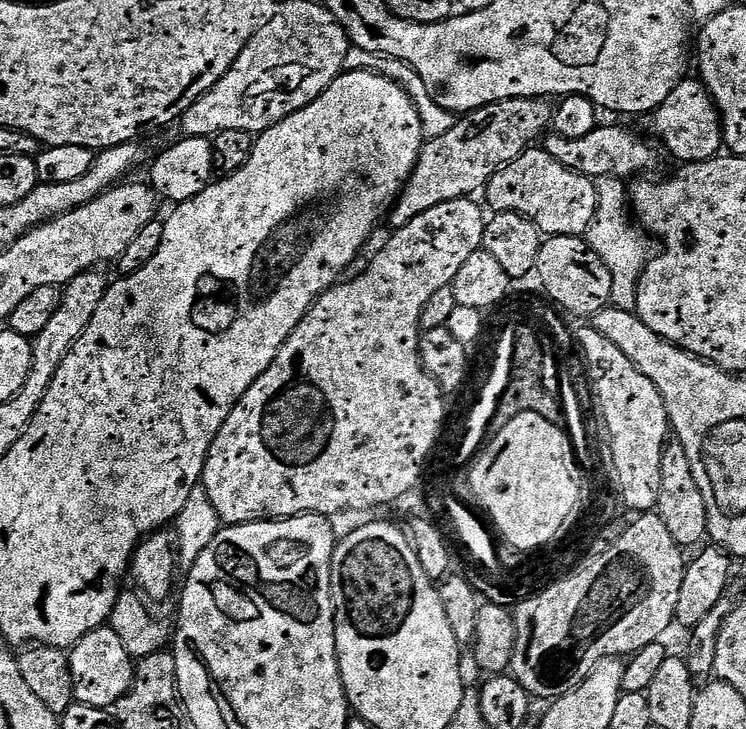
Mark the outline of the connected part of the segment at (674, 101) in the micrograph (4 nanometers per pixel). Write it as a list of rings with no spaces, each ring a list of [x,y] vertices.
[[[681,79],[679,84],[662,102],[662,106],[650,113],[652,132],[660,139],[660,144],[673,156],[680,160],[681,165],[701,164],[707,160],[714,160],[721,155],[724,144],[724,130],[720,118],[720,111],[712,100],[712,95],[699,79]]]

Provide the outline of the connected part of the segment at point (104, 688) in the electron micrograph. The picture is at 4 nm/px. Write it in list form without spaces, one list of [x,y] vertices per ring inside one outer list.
[[[110,626],[95,628],[71,649],[72,694],[75,703],[111,709],[127,694],[134,679],[134,659],[126,652],[118,634]]]

